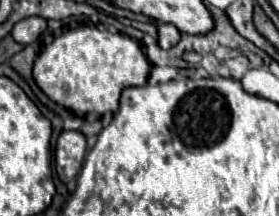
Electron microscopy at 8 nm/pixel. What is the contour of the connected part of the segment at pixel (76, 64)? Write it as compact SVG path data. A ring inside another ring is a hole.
M97 25L65 31L62 36L54 38L52 44L44 46L34 62L34 80L40 90L76 116L84 116L88 112L96 112L100 116L106 112L116 112L120 92L128 86L144 86L148 82L148 74L150 62L137 40L119 32L108 32L106 28Z

